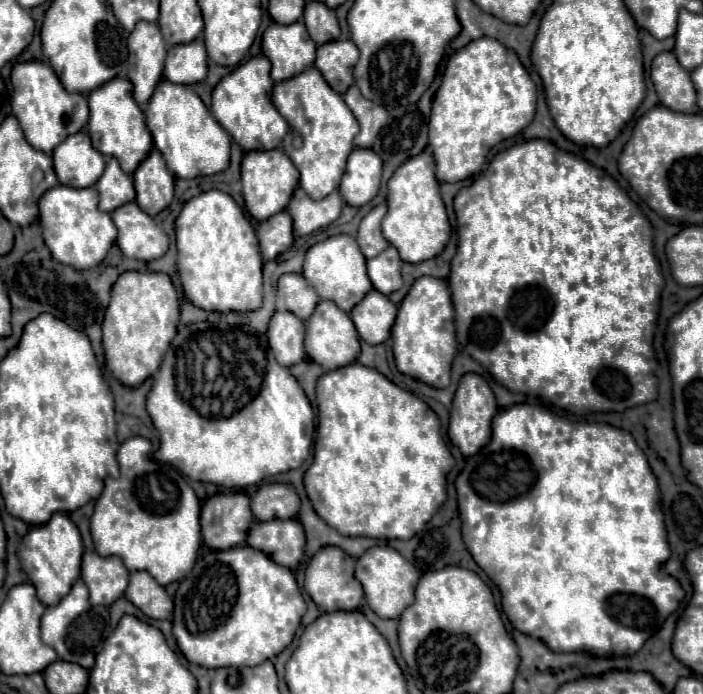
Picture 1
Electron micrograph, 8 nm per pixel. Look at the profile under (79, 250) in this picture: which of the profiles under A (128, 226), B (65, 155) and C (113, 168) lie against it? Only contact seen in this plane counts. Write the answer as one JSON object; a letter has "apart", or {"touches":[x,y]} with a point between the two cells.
{"A":{"touches":[115,227]},"B":{"touches":[76,187]},"C":{"touches":[98,202]}}

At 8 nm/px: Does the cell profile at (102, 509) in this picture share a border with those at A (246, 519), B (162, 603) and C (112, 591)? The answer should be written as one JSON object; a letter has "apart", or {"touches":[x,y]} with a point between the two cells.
{"A":{"touches":[200,523]},"B":{"touches":[150,574]},"C":{"touches":[114,555]}}

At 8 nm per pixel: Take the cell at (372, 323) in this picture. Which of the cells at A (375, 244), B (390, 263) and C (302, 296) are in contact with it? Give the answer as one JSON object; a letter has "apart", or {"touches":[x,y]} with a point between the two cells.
{"A":"apart","B":{"touches":[380,291]},"C":"apart"}

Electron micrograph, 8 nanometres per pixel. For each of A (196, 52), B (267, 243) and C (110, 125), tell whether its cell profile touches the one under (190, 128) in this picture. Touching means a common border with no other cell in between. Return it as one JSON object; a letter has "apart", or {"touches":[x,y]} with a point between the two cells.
{"A":{"touches":[176,83]},"B":"apart","C":{"touches":[147,128]}}

